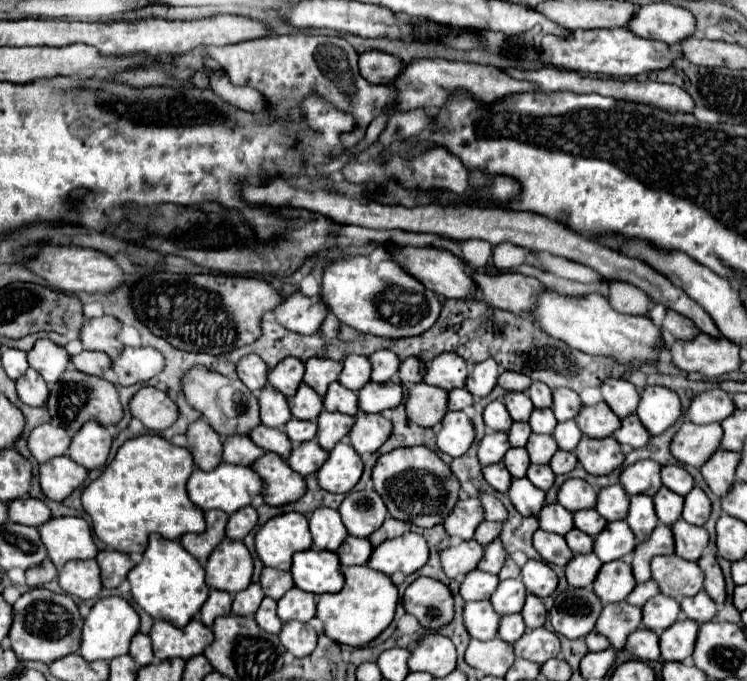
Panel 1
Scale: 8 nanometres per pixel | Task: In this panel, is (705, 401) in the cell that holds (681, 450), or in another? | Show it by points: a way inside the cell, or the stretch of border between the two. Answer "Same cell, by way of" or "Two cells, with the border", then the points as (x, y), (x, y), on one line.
Two cells, with the border (686, 420), (699, 425), (711, 424), (714, 422), (721, 423)

